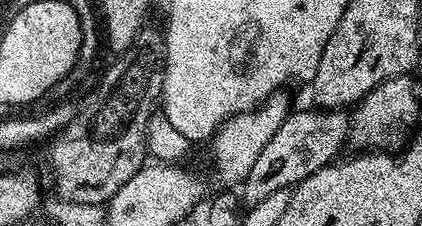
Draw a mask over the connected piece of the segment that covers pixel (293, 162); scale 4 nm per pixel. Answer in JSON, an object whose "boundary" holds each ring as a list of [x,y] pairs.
{"boundary":[[[341,110],[312,111],[290,111],[283,126],[279,126],[279,130],[271,134],[271,142],[263,146],[263,154],[259,154],[255,166],[251,166],[251,174],[243,182],[243,200],[244,203],[246,200],[246,205],[263,202],[263,198],[267,198],[267,194],[275,194],[275,190],[292,189],[320,168],[325,168],[338,159],[341,147],[349,140],[350,117]]]}

